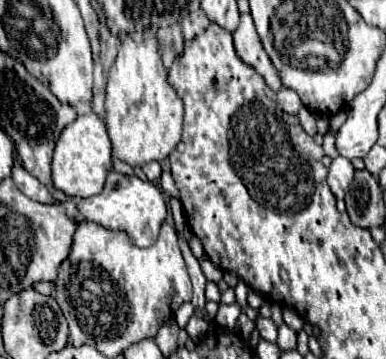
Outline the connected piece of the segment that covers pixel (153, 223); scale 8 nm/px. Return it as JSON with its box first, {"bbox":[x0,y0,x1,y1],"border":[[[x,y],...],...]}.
{"bbox":[75,171,167,247],"border":[[[111,171],[107,175],[105,189],[99,195],[77,199],[75,203],[87,221],[93,221],[111,231],[127,231],[133,237],[133,243],[139,247],[149,247],[157,239],[159,227],[167,217],[165,197],[155,183],[143,181],[137,175],[123,175],[119,171]]]}

